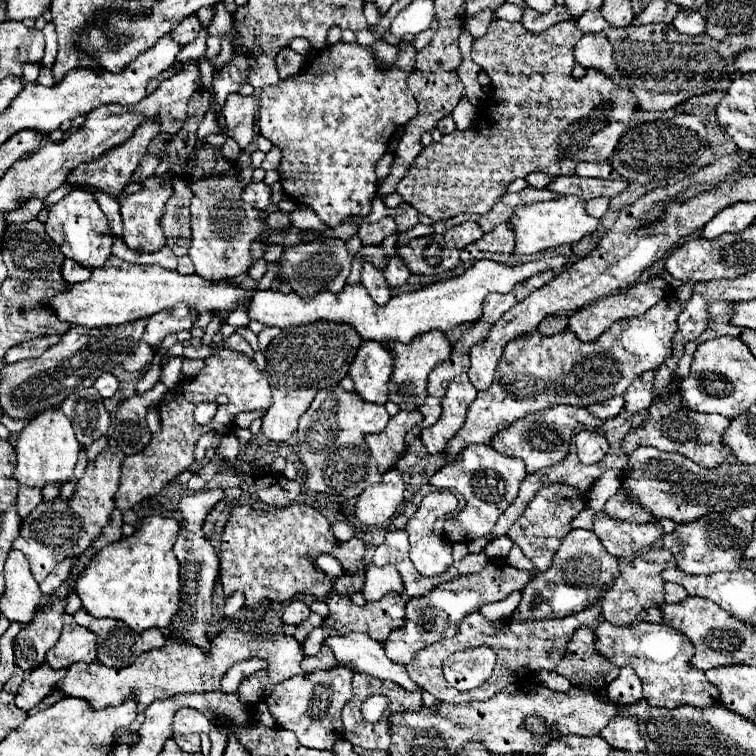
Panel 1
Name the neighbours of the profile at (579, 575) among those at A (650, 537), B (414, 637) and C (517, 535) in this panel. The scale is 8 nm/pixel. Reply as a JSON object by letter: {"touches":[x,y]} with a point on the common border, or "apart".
{"A":{"touches":[604,547]},"B":{"touches":[527,583]},"C":{"touches":[555,552]}}

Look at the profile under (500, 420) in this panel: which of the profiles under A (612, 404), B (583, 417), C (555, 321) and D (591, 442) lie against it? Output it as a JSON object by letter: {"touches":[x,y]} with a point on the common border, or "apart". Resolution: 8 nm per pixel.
{"A":{"touches":[604,399]},"B":{"touches":[535,412]},"C":{"touches":[550,335]},"D":"apart"}

